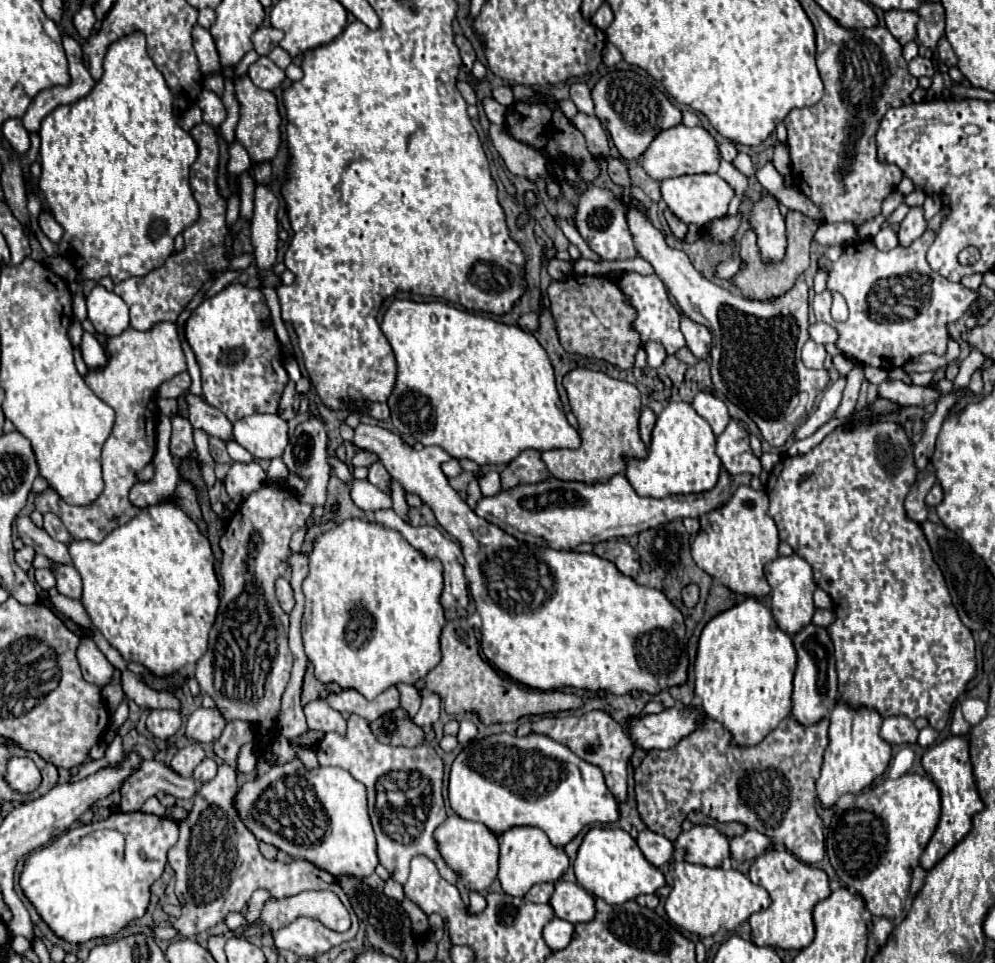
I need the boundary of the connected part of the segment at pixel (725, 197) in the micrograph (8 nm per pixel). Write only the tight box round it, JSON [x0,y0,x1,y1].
[661,173,735,225]

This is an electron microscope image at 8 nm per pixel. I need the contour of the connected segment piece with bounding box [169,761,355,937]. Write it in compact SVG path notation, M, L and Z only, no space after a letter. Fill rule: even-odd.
M221 761L217 775L209 783L203 783L189 817L179 825L179 841L169 851L169 865L175 871L175 893L181 901L181 915L173 923L175 929L185 937L207 931L225 921L229 913L241 913L251 893L257 889L267 889L271 899L287 899L303 891L329 889L347 905L351 919L355 919L349 899L333 875L317 869L309 861L281 863L261 855L259 841L245 829L243 821L237 817L237 809L233 809L233 793L237 793L235 777L235 769Z

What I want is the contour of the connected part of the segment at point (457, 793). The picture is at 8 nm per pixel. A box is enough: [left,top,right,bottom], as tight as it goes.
[449,733,619,847]

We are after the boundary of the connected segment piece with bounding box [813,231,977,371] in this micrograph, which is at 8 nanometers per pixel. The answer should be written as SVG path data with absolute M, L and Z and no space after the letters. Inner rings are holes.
M925 231L917 241L913 241L913 245L895 247L885 253L875 249L871 241L861 241L857 245L845 247L837 261L829 261L825 255L819 257L819 269L827 271L827 289L815 295L813 313L817 321L831 325L839 333L835 345L843 355L855 361L863 361L863 365L881 367L885 371L903 367L909 359L923 355L923 353L945 355L947 323L957 321L977 301L977 295L971 289L963 287L961 283L947 281L939 273L931 271L929 263L925 261L925 253L929 245L933 243L933 237L935 237L933 231ZM831 291L839 291L849 305L849 319L843 323L833 321L831 317Z

